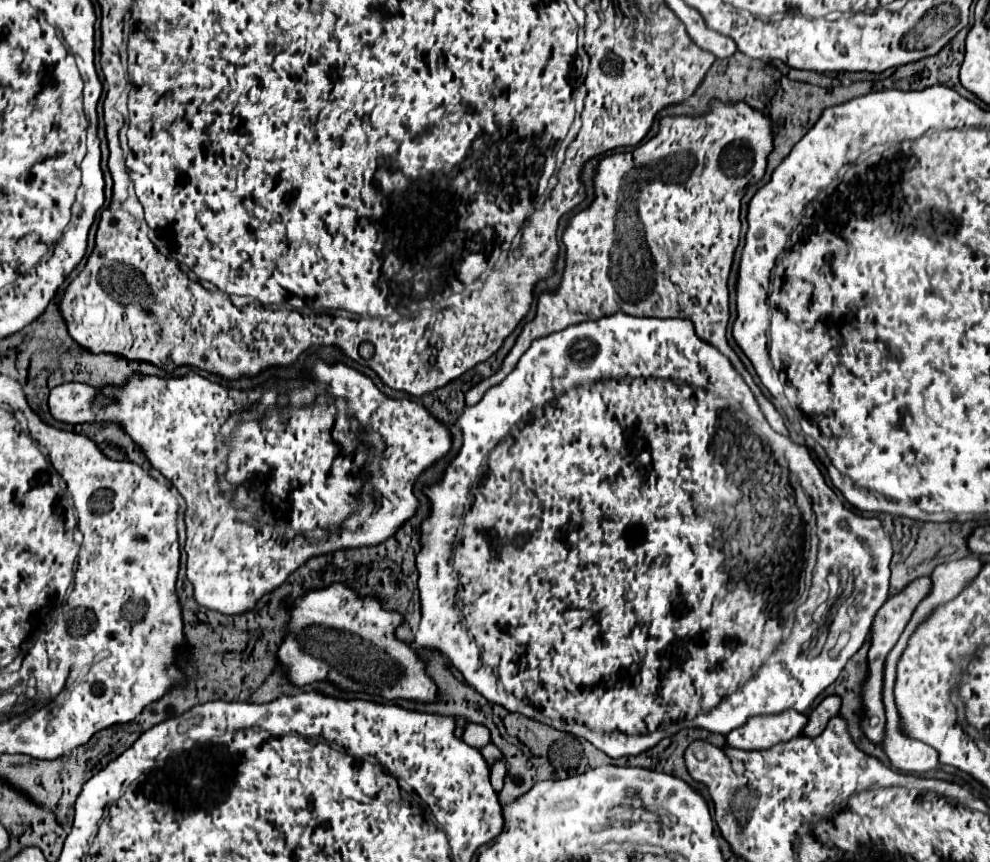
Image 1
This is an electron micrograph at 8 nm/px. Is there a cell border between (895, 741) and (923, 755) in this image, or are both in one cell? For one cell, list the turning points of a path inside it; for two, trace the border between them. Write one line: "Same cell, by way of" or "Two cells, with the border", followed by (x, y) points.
Same cell, by way of (908, 750)

